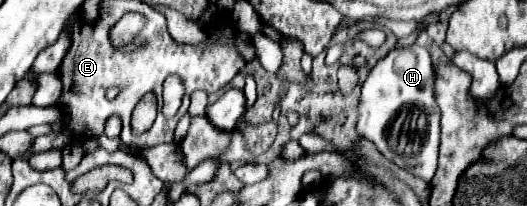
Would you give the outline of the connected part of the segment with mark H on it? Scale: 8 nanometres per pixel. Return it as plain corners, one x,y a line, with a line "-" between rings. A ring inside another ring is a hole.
420,46
394,48
370,70
362,84
356,132
372,140
376,148
398,166
430,182
438,164
440,110
434,94
434,64
430,52

